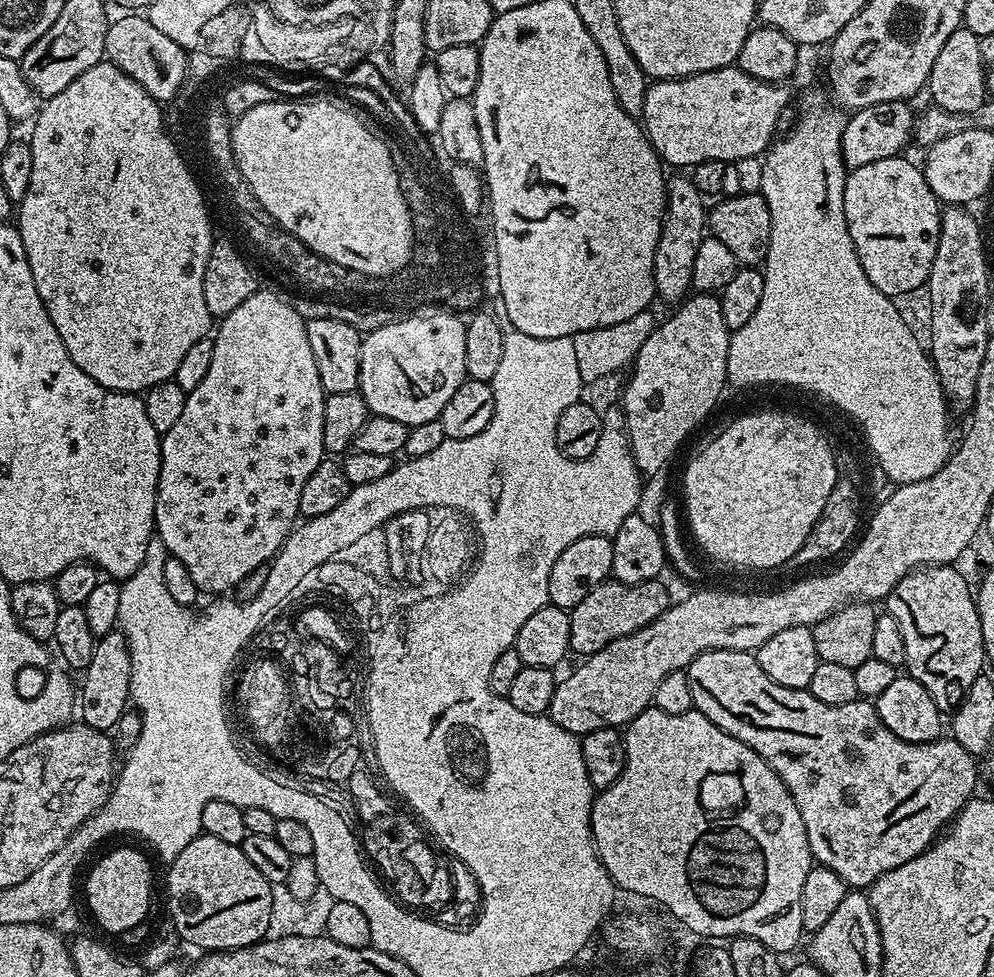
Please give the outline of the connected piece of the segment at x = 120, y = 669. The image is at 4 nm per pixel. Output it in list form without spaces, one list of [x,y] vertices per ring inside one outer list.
[[[113,630],[97,639],[94,658],[90,658],[90,666],[83,669],[82,676],[84,685],[78,688],[79,719],[94,730],[111,733],[130,704],[130,650],[123,632]]]

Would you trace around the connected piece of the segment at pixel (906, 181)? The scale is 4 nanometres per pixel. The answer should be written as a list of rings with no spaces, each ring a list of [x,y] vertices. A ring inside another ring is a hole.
[[[903,155],[882,158],[879,162],[866,162],[866,166],[851,169],[844,177],[844,213],[850,238],[856,247],[858,262],[866,270],[866,278],[882,290],[882,294],[901,298],[907,292],[916,292],[928,283],[930,266],[938,250],[942,205],[934,190],[924,177],[924,169],[919,163],[911,164]]]

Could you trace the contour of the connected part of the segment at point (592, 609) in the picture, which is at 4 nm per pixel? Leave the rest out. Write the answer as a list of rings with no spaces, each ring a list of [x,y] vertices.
[[[609,578],[604,583],[594,586],[582,602],[570,612],[570,649],[573,653],[581,652],[587,658],[601,652],[610,642],[618,638],[626,638],[638,630],[642,630],[654,618],[658,618],[669,606],[667,592],[657,579],[623,584],[620,580]]]

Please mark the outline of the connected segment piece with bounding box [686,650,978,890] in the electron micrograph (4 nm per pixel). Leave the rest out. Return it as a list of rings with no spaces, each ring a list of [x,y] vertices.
[[[700,652],[686,671],[693,709],[706,714],[714,726],[738,738],[738,742],[750,746],[782,778],[798,806],[798,814],[802,814],[802,822],[806,822],[813,861],[834,870],[849,889],[867,889],[882,874],[922,854],[965,802],[973,799],[977,757],[962,750],[951,738],[925,744],[898,738],[878,718],[873,701],[857,698],[842,706],[826,706],[805,689],[778,686],[778,682],[766,678],[766,670],[758,666],[752,652]]]

